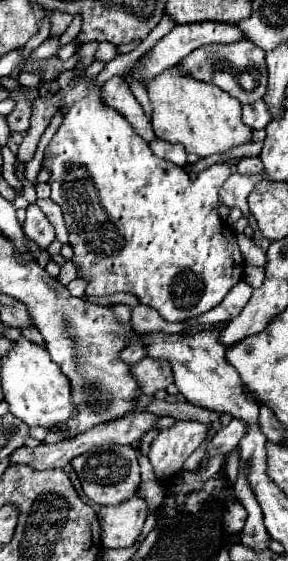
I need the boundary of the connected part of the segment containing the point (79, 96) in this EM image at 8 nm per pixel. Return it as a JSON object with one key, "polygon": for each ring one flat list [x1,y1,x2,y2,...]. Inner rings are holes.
{"polygon":[[86,42,86,44,78,46,76,54,80,56,80,62,72,70,62,72,56,80,58,86,60,86,60,94,62,94,60,110,64,110,64,118,62,118,62,124,56,130,54,138,46,146,44,160,42,160,42,168,50,172,50,186,52,186,50,198,56,204,60,204,60,208,64,212,66,228,70,232,70,246,74,248,74,258,72,260,80,266,82,276,90,280,90,284,86,288,86,296,108,296,108,294,114,294,114,292,130,292,134,296,138,296,142,304,148,304,148,306,156,308,160,312,160,316,168,322,180,322,180,320,186,320,186,318,200,316,200,314,212,310,214,306,218,306,224,300,224,296,240,282,240,264,244,266,242,254,240,254,240,248,238,248,238,242,236,242,236,234,222,224,222,218,218,214,218,206,220,206,220,194,218,192,220,192,222,184,228,180,228,176,232,174,230,166,218,162,218,164,212,164,206,170,202,170,202,176,192,178,186,172,184,166,176,166,172,162,166,162,166,160,154,156,148,142,144,138,140,138,138,134,134,134,134,130,126,122,126,118,122,118,122,114,118,114,114,108,110,108,102,102,102,92,100,92,102,86,96,84,96,78,82,76,84,70,94,62,96,48,98,48,98,42]]}

